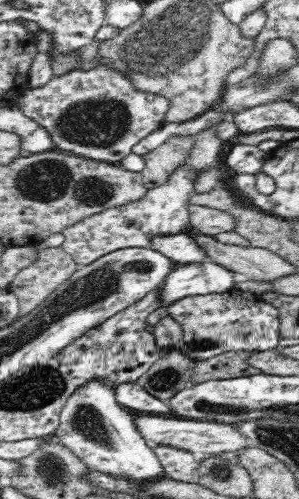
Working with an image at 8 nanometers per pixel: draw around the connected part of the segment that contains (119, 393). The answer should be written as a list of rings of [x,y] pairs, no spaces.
[[[121,383],[116,391],[117,402],[131,412],[143,411],[143,413],[169,413],[171,408],[168,402],[161,401],[153,394],[145,391],[145,388],[136,383]]]

